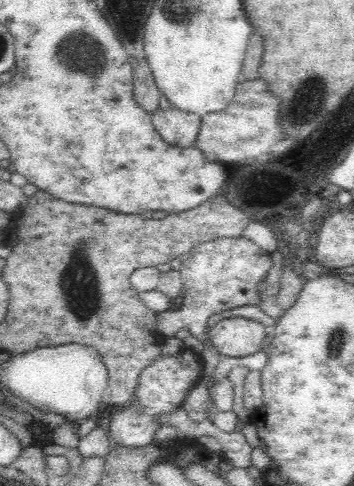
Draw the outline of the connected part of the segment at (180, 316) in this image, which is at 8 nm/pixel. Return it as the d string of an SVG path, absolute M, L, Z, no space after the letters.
M219 237L209 243L199 243L189 259L183 261L181 277L183 277L183 305L179 309L169 309L165 313L155 313L157 333L163 339L175 337L177 331L187 329L191 337L195 337L201 345L207 341L207 319L213 313L227 311L239 305L259 305L259 297L263 293L255 291L255 285L265 281L265 273L269 273L271 253L255 245L245 237Z

